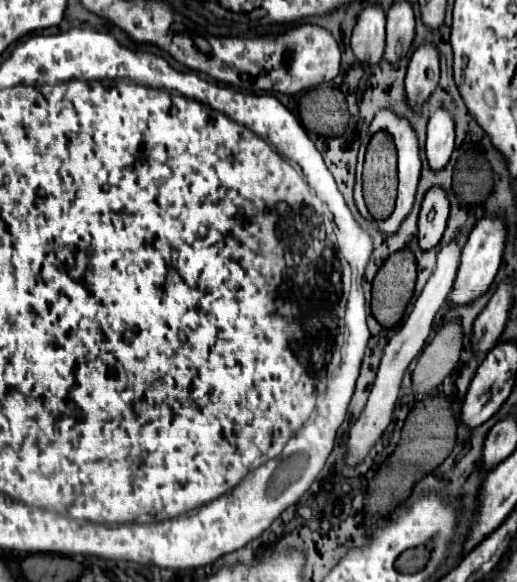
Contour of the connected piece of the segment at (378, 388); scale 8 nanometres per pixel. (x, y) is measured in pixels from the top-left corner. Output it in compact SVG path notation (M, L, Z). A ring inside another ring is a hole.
M455 241L451 245L441 247L441 251L437 255L437 269L435 269L433 277L427 281L425 289L417 297L417 301L413 305L413 311L405 317L405 321L399 325L399 329L389 337L389 341L387 341L387 345L383 349L381 365L377 369L377 377L375 377L373 387L371 387L369 401L367 401L363 413L359 415L359 419L351 425L351 429L347 433L347 447L345 447L345 465L347 467L361 465L365 455L369 453L369 449L381 439L383 431L391 423L393 409L395 409L399 389L401 389L401 379L403 379L409 363L419 355L421 347L425 345L425 339L429 337L429 331L431 331L431 325L433 325L433 319L435 319L437 311L441 309L441 305L447 301L447 297L451 293L451 285L453 285L455 275L457 275L459 257L461 257L461 247Z

